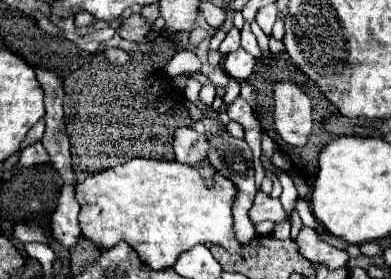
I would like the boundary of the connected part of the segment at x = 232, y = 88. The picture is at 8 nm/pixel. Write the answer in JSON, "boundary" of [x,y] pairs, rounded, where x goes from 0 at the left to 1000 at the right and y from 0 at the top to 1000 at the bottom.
{"boundary":[[[596,276],[586,283],[586,297],[581,297],[581,333],[575,333],[575,348],[570,348],[570,369],[575,376],[591,376],[606,348],[611,348],[611,319],[616,319],[616,297],[611,290],[601,290]]]}

